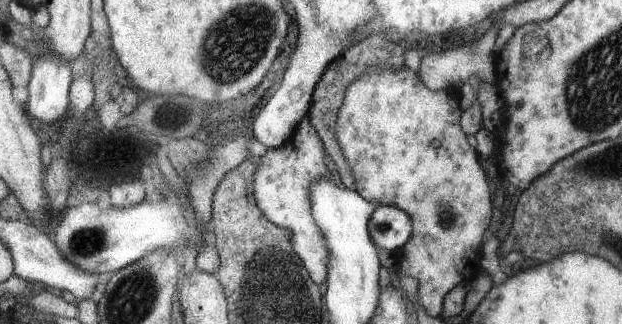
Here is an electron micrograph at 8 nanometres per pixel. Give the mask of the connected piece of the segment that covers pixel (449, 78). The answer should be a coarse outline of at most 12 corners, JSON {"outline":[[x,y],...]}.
{"outline":[[495,26],[459,48],[431,52],[418,76],[433,92],[469,77],[496,81]]}

